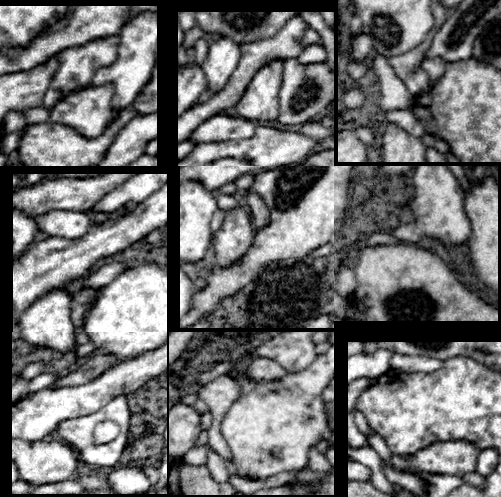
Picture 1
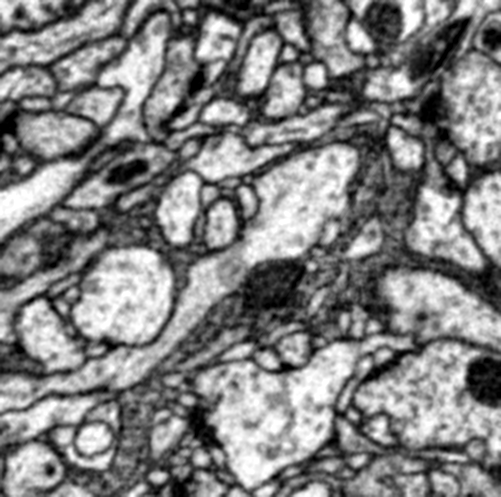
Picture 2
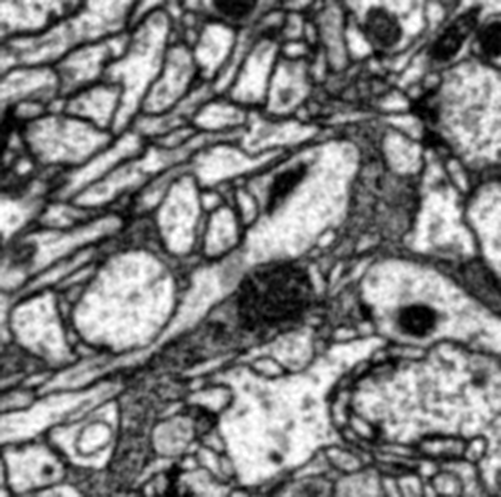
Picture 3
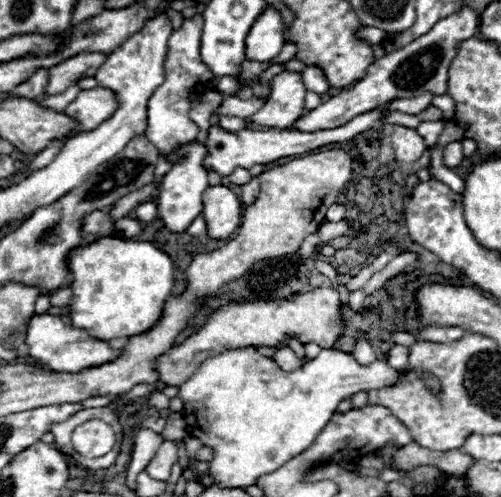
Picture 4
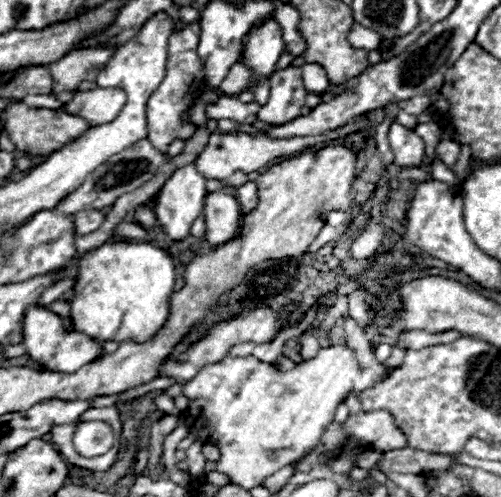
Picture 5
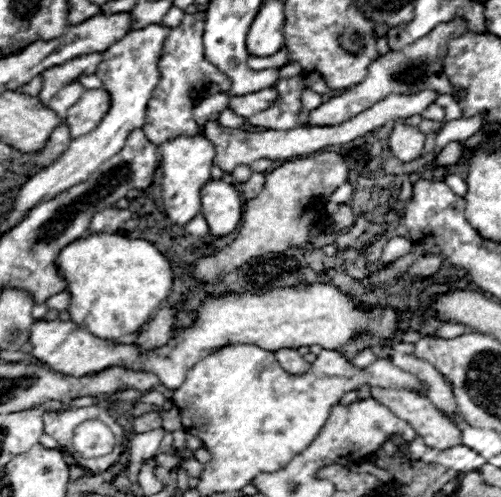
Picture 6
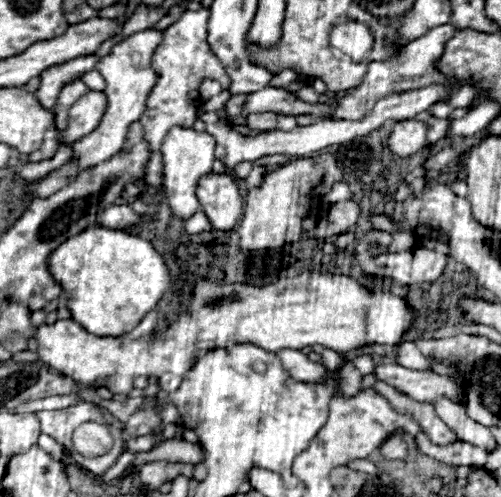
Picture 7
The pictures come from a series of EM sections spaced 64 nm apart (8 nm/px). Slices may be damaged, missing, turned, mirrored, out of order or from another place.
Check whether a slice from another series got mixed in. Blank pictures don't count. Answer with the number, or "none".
none

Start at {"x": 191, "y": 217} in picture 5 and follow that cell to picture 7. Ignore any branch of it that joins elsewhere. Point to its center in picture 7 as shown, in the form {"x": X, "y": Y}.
{"x": 187, "y": 155}

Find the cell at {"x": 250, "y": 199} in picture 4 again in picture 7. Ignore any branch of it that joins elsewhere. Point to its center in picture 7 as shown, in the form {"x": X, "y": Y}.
{"x": 256, "y": 177}

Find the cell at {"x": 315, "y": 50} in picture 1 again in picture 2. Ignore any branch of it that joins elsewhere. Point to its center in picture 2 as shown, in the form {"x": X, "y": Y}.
{"x": 290, "y": 54}

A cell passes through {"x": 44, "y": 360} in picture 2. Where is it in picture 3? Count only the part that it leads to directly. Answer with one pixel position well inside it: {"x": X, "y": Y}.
{"x": 37, "y": 327}

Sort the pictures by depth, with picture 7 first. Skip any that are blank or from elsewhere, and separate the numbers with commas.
7, 6, 4, 5, 2, 3, 1

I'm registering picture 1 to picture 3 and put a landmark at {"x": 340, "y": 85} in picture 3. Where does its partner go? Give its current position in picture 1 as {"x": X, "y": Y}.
{"x": 344, "y": 81}

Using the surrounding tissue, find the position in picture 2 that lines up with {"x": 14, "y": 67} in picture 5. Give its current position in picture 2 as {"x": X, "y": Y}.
{"x": 14, "y": 67}

